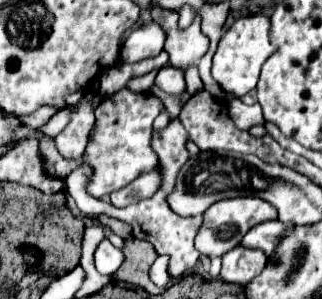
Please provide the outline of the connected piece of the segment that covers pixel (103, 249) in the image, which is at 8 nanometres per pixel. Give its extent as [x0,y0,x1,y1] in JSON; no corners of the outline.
[95,238,125,276]

